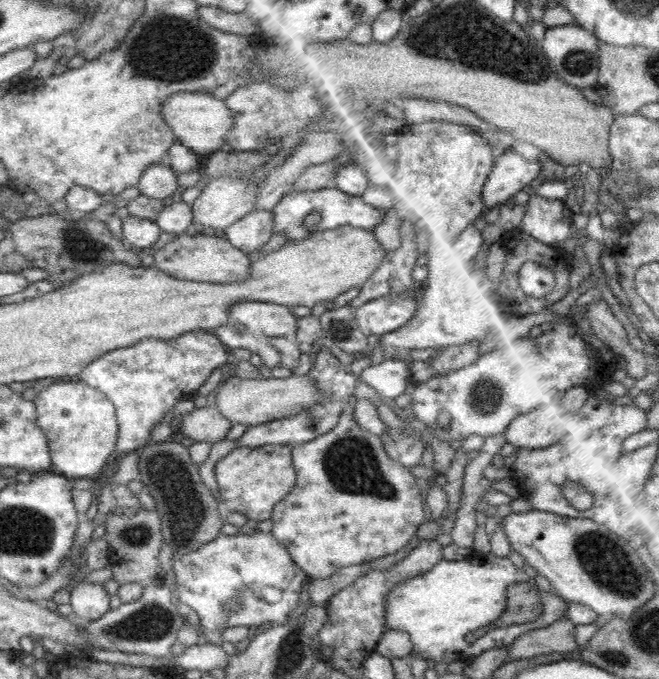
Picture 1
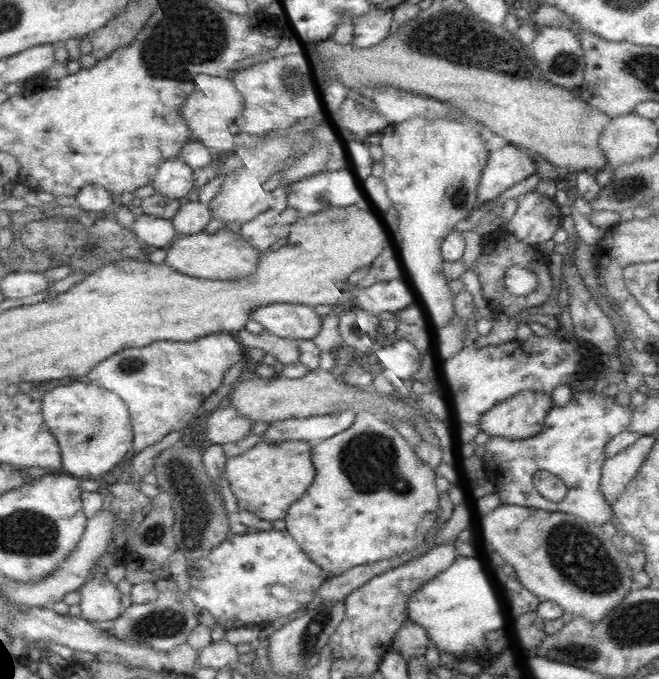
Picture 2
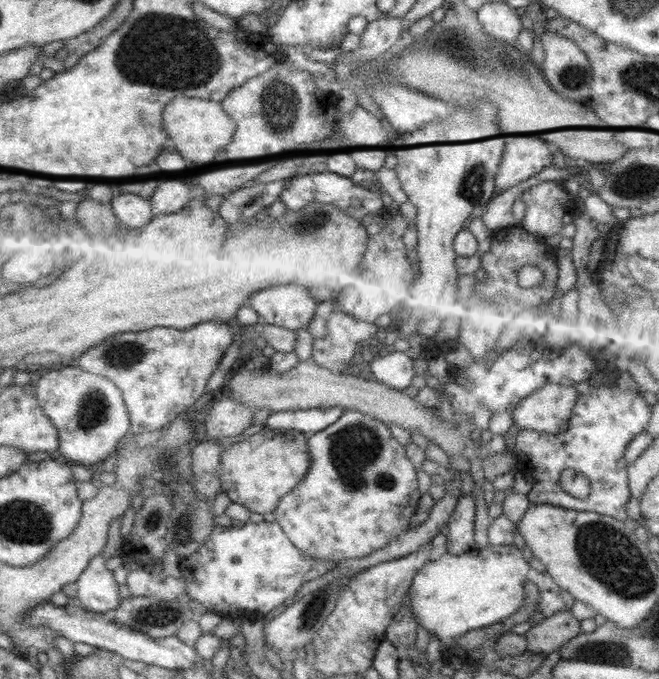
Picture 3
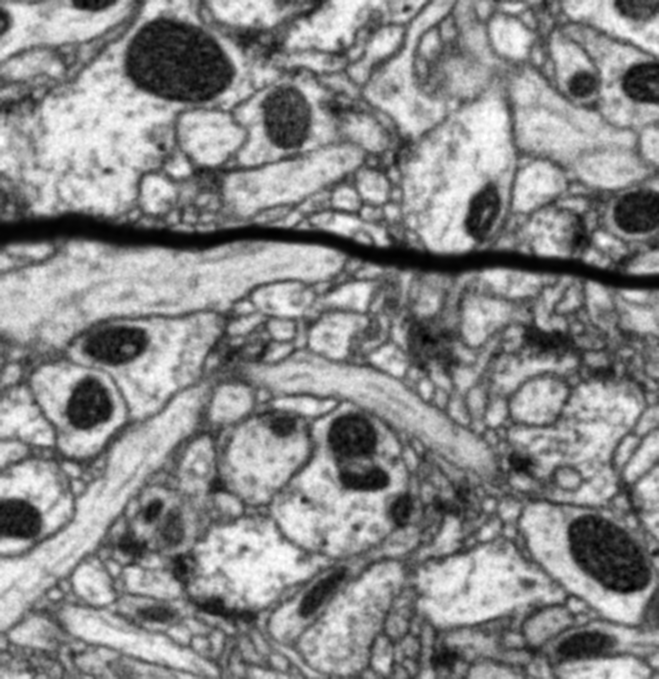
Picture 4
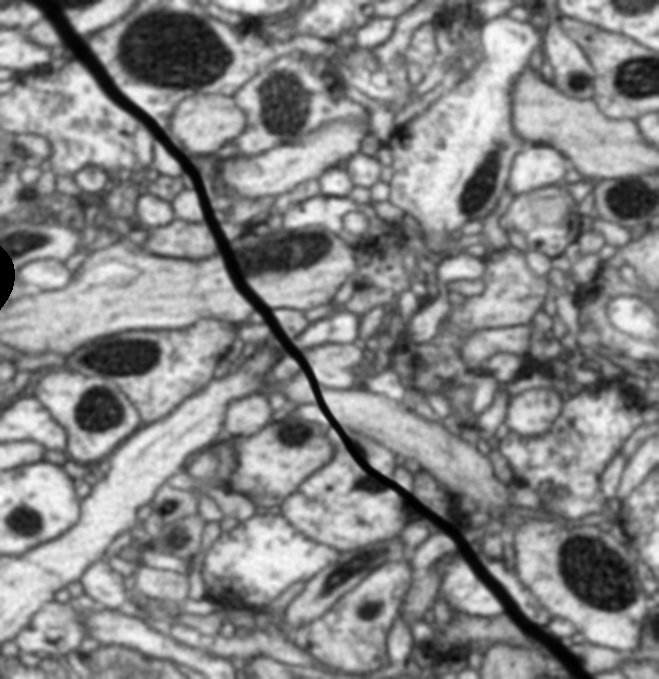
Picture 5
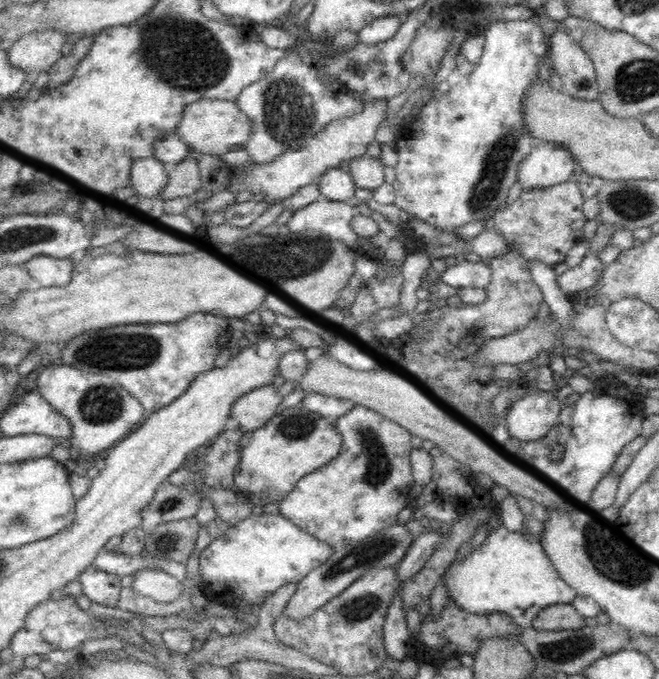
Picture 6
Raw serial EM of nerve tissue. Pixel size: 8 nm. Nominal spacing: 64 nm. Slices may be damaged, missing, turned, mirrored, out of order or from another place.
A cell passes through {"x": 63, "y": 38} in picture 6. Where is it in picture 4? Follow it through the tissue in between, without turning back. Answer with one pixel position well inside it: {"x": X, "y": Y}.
{"x": 22, "y": 69}

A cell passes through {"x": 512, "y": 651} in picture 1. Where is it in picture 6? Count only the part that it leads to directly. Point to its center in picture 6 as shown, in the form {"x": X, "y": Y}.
{"x": 557, "y": 618}

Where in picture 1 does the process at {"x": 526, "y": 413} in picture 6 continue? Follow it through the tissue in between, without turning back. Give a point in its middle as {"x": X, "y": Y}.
{"x": 542, "y": 427}

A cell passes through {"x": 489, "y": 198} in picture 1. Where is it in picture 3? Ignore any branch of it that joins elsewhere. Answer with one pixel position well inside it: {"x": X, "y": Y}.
{"x": 524, "y": 157}

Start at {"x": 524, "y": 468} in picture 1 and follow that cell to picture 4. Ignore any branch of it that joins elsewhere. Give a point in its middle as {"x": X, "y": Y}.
{"x": 583, "y": 438}

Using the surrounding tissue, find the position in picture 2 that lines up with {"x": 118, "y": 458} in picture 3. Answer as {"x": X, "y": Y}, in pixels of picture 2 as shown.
{"x": 124, "y": 469}

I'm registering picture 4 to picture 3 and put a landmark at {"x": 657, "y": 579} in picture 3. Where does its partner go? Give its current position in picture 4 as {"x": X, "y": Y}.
{"x": 650, "y": 571}

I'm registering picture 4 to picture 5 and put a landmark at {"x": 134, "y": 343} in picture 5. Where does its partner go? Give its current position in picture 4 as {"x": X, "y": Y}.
{"x": 124, "y": 331}

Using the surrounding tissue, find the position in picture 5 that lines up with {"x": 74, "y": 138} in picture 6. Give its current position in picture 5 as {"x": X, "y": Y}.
{"x": 100, "y": 110}

